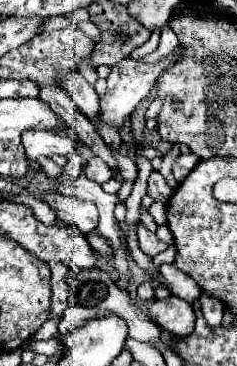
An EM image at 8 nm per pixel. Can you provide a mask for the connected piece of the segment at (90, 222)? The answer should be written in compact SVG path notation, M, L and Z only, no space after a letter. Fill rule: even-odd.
M49 192L45 200L55 208L57 216L63 222L81 230L81 234L89 234L95 230L99 216L97 216L97 208L93 202L85 202L85 200L71 198L65 194L55 194L55 192Z

